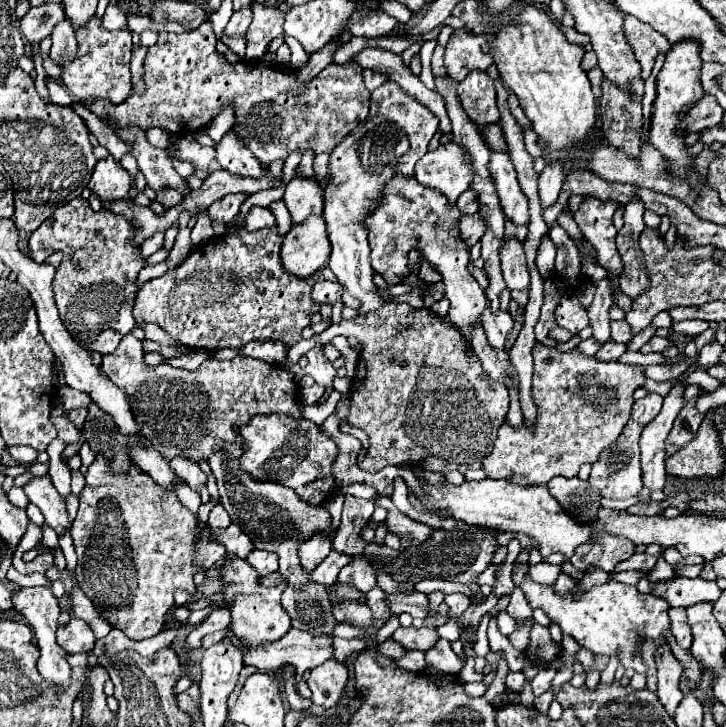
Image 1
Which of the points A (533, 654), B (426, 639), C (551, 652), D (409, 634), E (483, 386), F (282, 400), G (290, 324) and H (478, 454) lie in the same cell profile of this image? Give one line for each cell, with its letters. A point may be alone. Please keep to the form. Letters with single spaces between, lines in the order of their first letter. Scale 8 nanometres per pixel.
A C
B D
E H
F
G

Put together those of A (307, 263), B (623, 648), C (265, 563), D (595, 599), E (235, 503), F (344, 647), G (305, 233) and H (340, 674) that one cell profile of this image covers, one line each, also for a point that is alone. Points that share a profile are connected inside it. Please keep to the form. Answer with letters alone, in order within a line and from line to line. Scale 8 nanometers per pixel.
A G
B D
C
E
F
H

